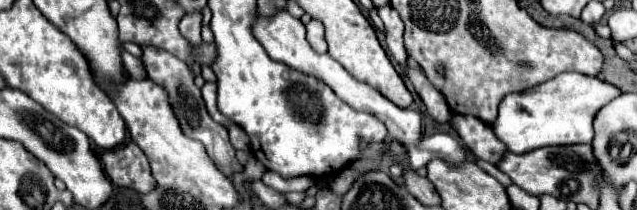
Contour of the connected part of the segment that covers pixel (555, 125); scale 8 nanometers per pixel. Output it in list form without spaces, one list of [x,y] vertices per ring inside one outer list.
[[[574,72],[558,74],[556,78],[538,84],[536,88],[520,94],[508,94],[500,104],[498,118],[492,130],[508,146],[510,152],[530,152],[534,148],[544,148],[544,146],[592,142],[594,116],[602,106],[606,106],[620,94],[620,90],[608,82]]]

